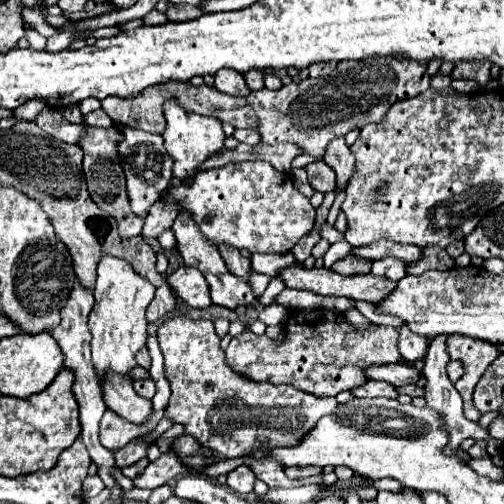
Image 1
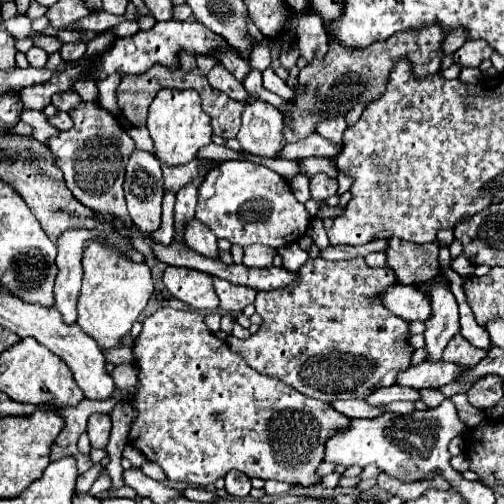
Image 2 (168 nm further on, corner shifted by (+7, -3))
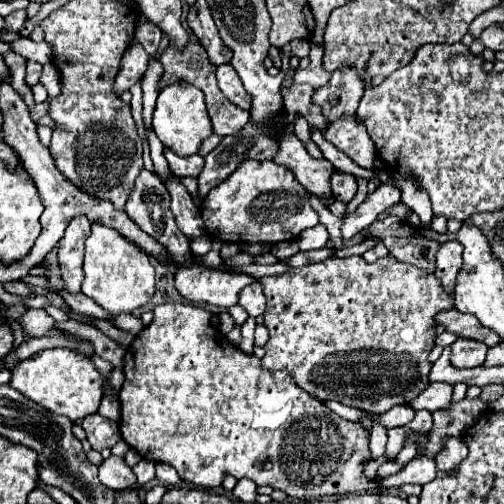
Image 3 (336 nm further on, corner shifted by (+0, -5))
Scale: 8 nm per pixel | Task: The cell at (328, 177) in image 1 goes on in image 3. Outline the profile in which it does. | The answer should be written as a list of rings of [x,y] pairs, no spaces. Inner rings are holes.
[[[335,172],[331,176],[331,190],[333,190],[333,198],[341,200],[341,202],[351,202],[355,192],[357,192],[357,180],[351,174],[341,174]]]

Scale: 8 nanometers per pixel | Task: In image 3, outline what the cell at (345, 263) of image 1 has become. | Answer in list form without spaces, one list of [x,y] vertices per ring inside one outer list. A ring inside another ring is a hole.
[[[351,256],[351,258],[329,258],[317,264],[307,264],[301,268],[289,268],[285,274],[277,274],[277,276],[263,276],[259,278],[261,286],[263,286],[263,294],[267,298],[267,310],[265,310],[265,326],[269,330],[269,342],[265,346],[267,354],[261,360],[261,364],[269,370],[287,370],[293,380],[297,382],[297,386],[301,386],[305,392],[309,392],[311,396],[319,398],[319,400],[337,400],[345,406],[351,408],[359,408],[365,410],[369,414],[383,414],[387,410],[391,410],[393,406],[409,406],[411,400],[415,396],[419,396],[427,386],[429,386],[429,372],[431,372],[431,362],[429,362],[429,352],[435,346],[435,314],[443,312],[443,310],[451,310],[453,308],[453,296],[449,292],[443,290],[441,282],[435,278],[435,274],[429,274],[413,264],[405,264],[395,260],[393,256],[381,258],[373,264],[365,262],[361,256]],[[367,314],[383,314],[383,318],[367,318]]]

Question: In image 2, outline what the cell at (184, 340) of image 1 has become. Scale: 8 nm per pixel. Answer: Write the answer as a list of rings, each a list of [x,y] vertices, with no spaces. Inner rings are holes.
[[[158,308],[142,322],[134,356],[140,382],[132,402],[138,408],[138,418],[130,430],[130,444],[150,462],[160,464],[172,482],[206,488],[236,468],[250,478],[272,478],[308,488],[320,480],[316,468],[324,458],[324,442],[334,430],[348,428],[346,416],[330,404],[308,398],[280,380],[252,370],[238,354],[230,352],[226,342],[206,328],[200,312]]]

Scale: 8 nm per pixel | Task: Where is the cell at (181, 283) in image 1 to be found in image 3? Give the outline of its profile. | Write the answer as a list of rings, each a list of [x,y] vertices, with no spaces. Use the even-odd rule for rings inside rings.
[[[179,268],[175,274],[175,288],[191,302],[205,302],[219,308],[229,308],[239,302],[239,292],[255,282],[249,274],[215,272],[209,268]]]

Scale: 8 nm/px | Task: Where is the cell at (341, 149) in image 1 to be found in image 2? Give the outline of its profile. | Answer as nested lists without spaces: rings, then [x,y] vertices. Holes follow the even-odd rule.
[[[336,116],[336,118],[330,118],[328,122],[322,122],[318,124],[318,134],[324,136],[326,140],[334,142],[334,144],[342,144],[342,134],[346,130],[346,120],[344,116]]]

